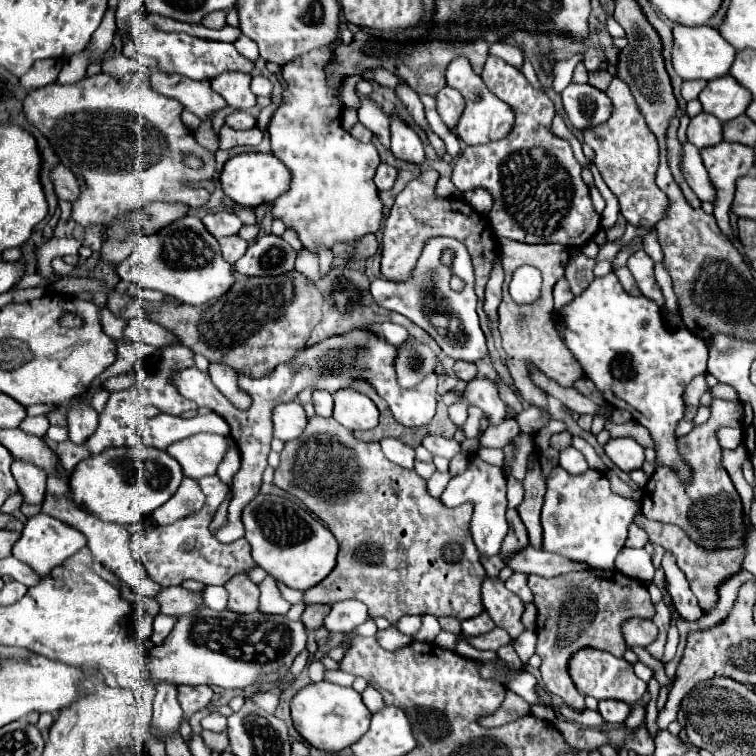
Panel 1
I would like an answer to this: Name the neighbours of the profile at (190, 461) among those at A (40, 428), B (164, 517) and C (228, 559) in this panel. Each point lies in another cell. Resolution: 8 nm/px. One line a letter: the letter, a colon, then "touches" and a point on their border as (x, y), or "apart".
A: apart
B: touches (191, 478)
C: touches (205, 476)

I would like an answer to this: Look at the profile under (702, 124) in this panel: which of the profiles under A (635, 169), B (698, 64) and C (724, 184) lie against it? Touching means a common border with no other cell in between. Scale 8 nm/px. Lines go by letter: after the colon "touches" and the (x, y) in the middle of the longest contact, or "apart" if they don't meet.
A: apart
B: apart
C: touches (710, 145)

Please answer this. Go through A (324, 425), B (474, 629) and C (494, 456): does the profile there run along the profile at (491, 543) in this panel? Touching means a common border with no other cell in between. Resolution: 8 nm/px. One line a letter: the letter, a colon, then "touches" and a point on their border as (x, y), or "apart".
A: touches (469, 522)
B: apart
C: touches (487, 462)

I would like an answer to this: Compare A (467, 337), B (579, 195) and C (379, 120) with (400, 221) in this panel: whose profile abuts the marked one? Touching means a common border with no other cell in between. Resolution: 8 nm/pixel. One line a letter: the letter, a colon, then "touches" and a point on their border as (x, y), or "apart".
A: touches (421, 252)
B: touches (490, 227)
C: apart

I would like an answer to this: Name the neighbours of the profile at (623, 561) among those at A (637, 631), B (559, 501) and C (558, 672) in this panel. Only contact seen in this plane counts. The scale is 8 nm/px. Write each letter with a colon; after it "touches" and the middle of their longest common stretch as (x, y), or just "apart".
A: apart
B: touches (616, 556)
C: touches (630, 576)

